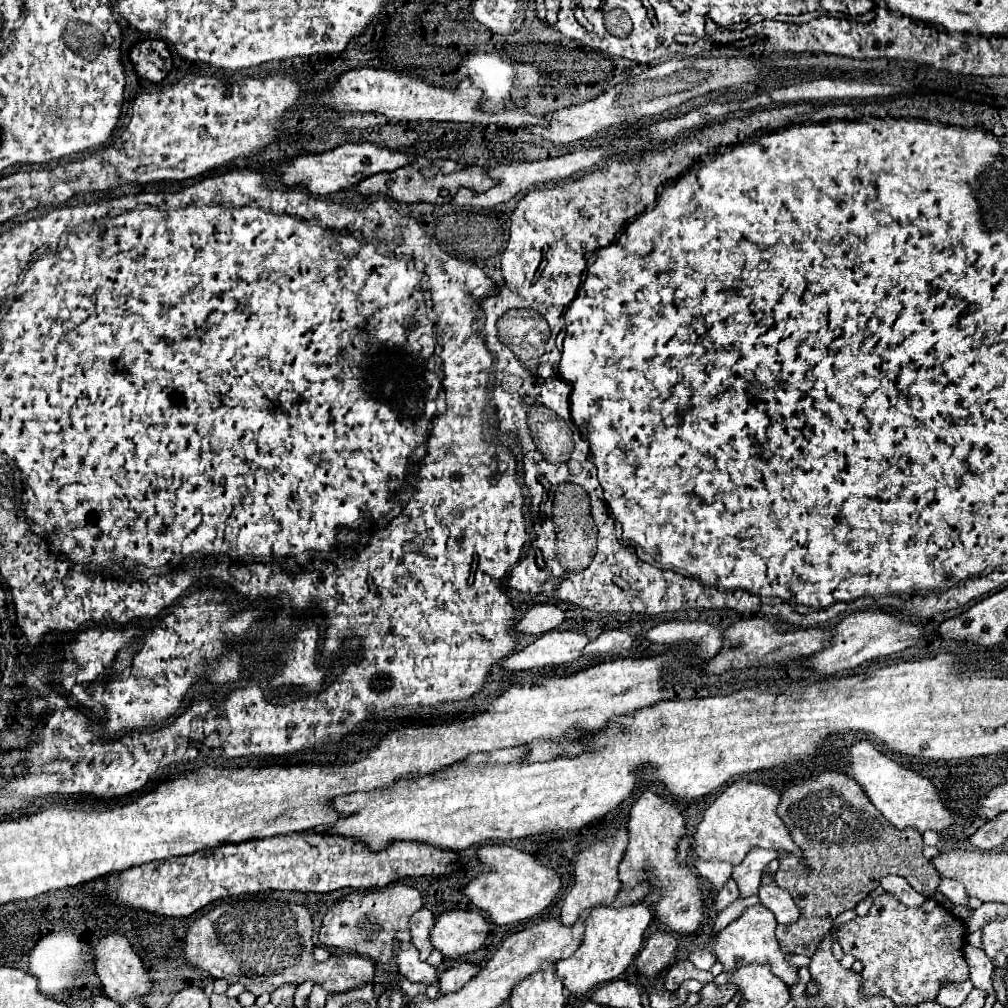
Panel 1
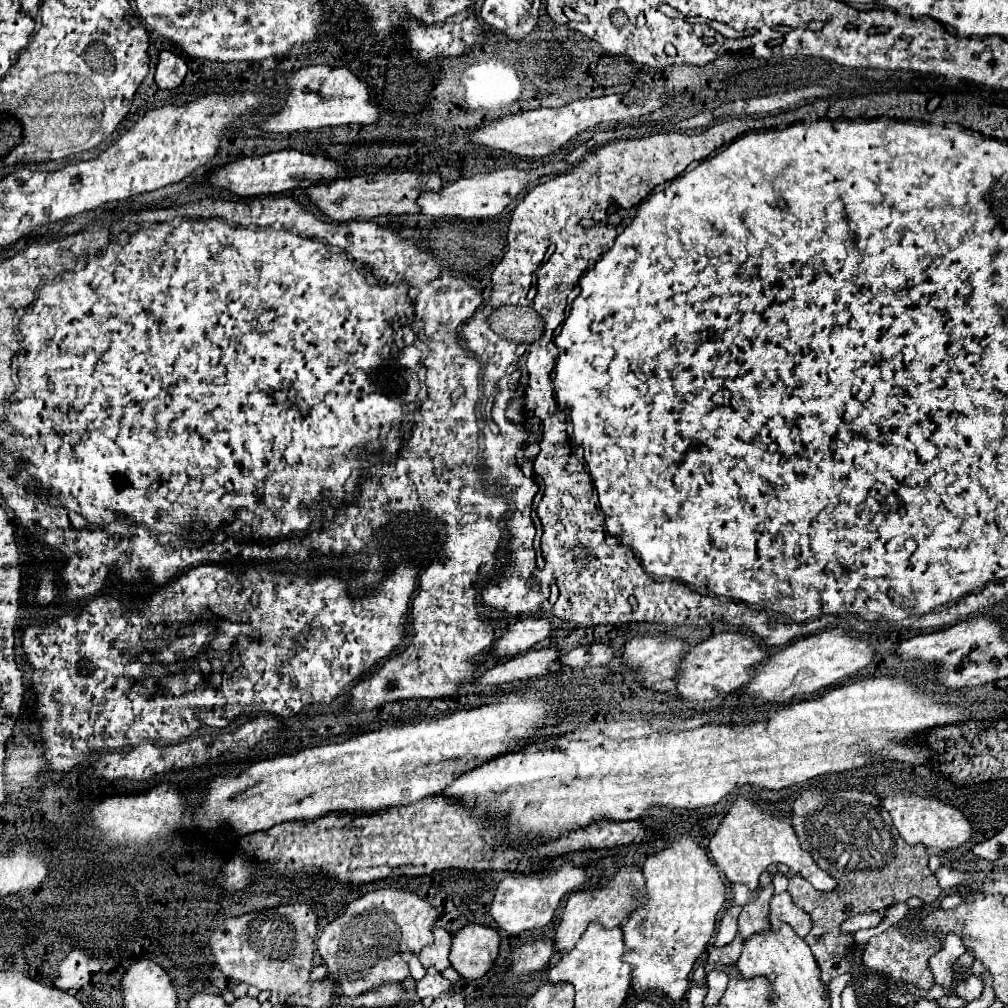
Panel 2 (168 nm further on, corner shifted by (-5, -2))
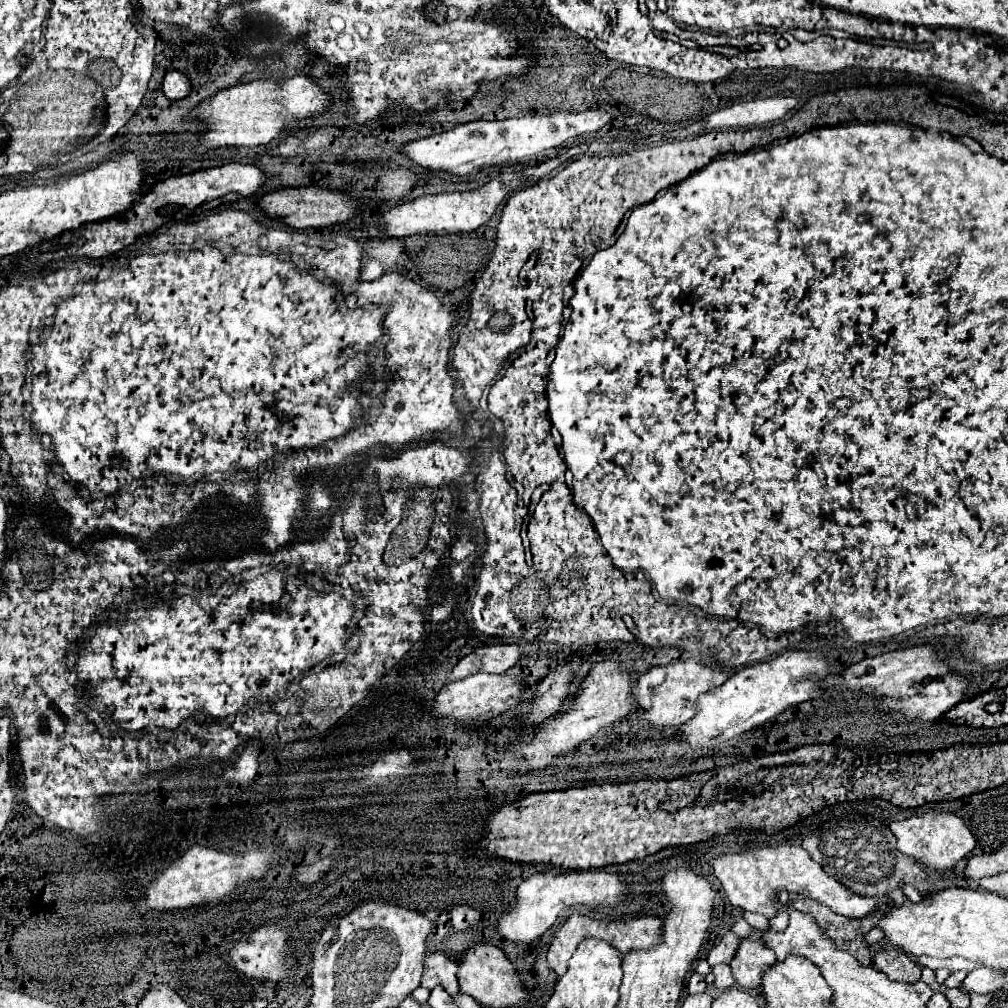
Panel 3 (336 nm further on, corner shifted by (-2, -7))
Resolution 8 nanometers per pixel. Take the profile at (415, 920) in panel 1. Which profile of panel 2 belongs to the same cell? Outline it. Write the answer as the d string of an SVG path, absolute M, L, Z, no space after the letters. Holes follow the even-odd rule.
M434 928L434 944L432 946L426 946L422 950L422 954L418 956L422 966L424 968L436 968L438 972L446 970L450 966L448 962L448 952L450 952L450 944L452 944L452 938L446 930L442 928Z

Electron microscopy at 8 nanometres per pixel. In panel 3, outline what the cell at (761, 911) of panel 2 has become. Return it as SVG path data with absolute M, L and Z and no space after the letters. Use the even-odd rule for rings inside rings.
M769 927L751 929L749 937L739 939L737 953L729 963L737 985L753 993L761 993L761 973L775 963L775 953L763 943L763 933L767 931Z

